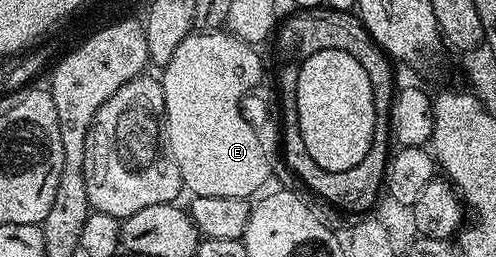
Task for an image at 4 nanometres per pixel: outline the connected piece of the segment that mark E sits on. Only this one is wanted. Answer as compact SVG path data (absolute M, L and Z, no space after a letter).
M197 29L183 41L179 41L179 47L171 57L171 61L164 64L159 82L163 89L163 101L165 102L165 118L163 120L163 135L167 140L168 154L172 155L175 165L181 174L181 182L190 196L196 197L235 197L236 199L248 200L255 193L267 175L271 173L275 160L279 155L279 135L275 128L279 123L279 103L275 98L275 87L271 82L271 75L265 72L265 63L257 56L256 46L244 43L230 35L225 29Z

